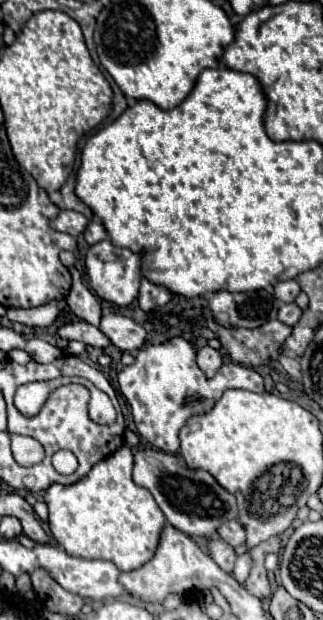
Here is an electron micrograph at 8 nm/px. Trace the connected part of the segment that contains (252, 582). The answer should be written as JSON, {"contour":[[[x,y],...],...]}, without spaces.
{"contour":[[[279,536],[251,548],[253,566],[251,566],[251,574],[247,578],[247,590],[249,590],[249,594],[257,596],[259,600],[271,598],[271,586],[269,586],[269,578],[267,578],[267,570],[265,570],[265,556],[269,552],[279,552],[279,550],[281,550],[281,538]]]}

